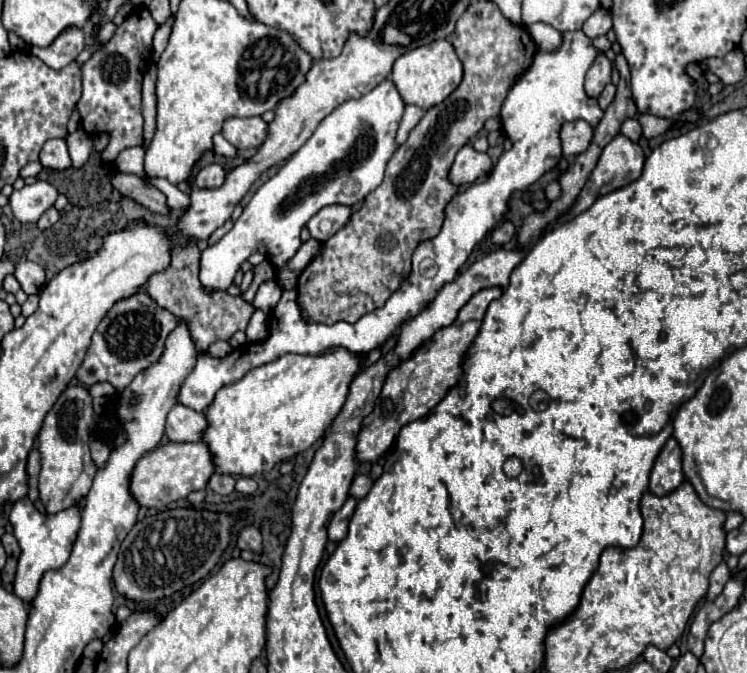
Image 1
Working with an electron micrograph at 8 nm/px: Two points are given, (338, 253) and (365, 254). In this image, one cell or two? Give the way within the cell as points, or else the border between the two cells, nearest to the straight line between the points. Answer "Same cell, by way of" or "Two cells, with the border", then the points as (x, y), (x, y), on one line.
Same cell, by way of (345, 251)

